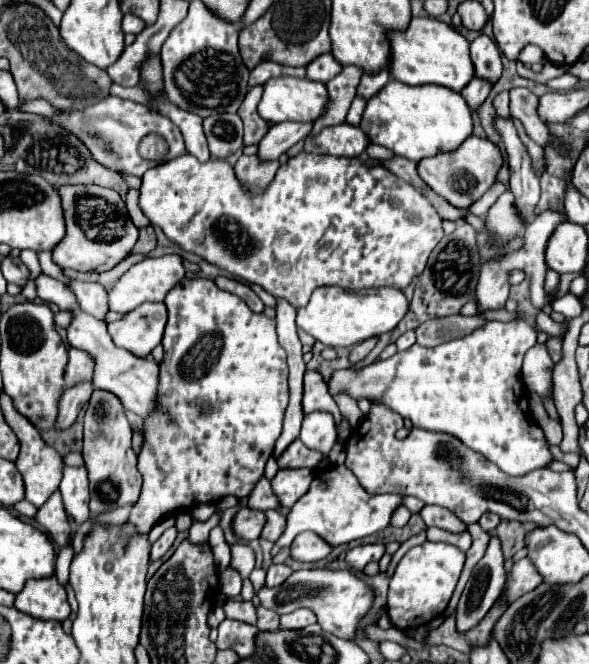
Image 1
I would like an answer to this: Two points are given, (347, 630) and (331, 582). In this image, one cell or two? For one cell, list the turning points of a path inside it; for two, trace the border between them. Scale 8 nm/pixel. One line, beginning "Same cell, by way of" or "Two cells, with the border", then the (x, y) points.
Same cell, by way of (341, 605)

